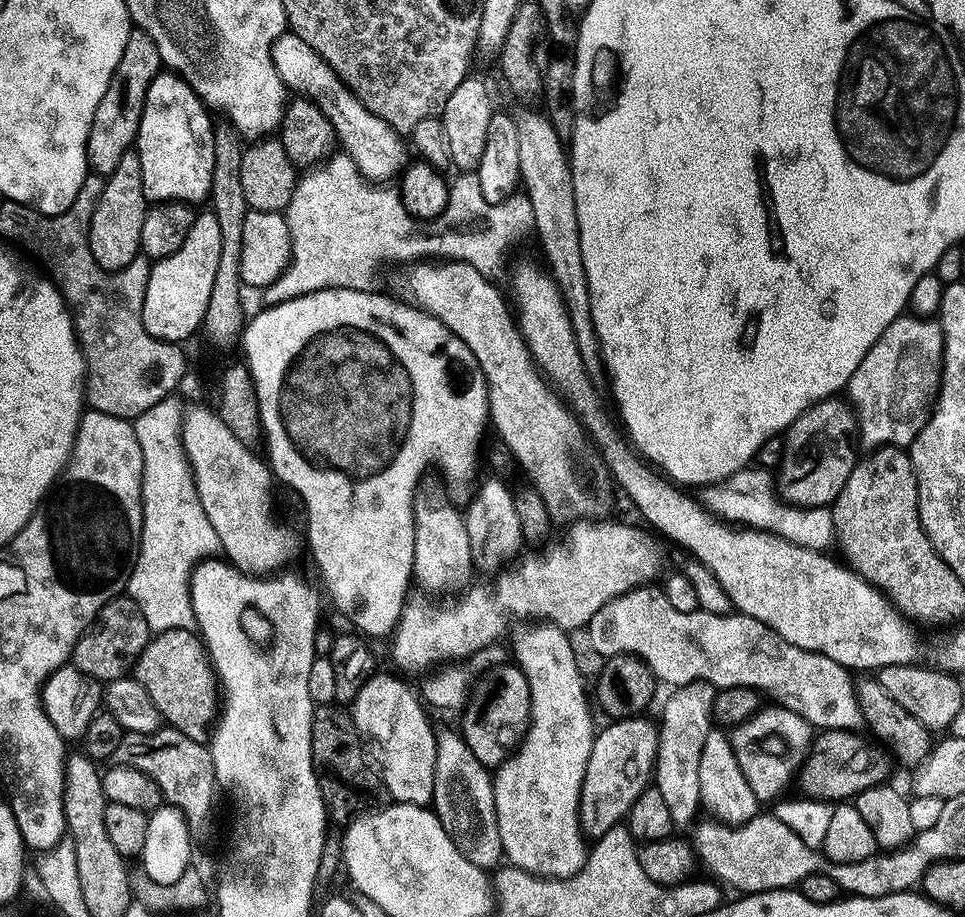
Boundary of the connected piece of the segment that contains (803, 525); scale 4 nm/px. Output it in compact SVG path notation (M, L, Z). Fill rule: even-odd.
M749 466L730 474L717 484L709 484L699 493L698 499L713 516L736 526L747 526L761 532L773 532L775 536L786 538L803 548L824 552L833 547L836 527L832 521L832 509L800 508L789 504L778 491L778 480L769 469Z

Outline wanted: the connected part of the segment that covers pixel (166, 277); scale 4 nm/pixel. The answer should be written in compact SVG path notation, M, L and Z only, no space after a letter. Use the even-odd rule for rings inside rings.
M204 210L193 222L192 229L189 227L185 231L178 250L153 263L150 282L146 282L145 301L142 302L142 322L154 339L183 342L187 336L201 331L221 250L222 230L218 230L218 218L211 210Z

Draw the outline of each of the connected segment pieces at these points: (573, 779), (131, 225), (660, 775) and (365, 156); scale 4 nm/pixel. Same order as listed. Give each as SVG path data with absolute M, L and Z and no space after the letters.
M547 622L528 624L528 627L513 633L515 663L525 674L531 690L531 719L528 732L519 747L493 773L495 812L499 828L502 832L510 832L503 850L507 863L535 876L550 879L569 879L579 871L584 865L588 848L580 828L578 806L596 726L592 724L584 680L574 648L567 636L565 629Z
M135 150L118 158L118 166L104 182L102 194L96 197L94 214L88 223L90 254L98 266L108 272L120 272L132 259L141 255L140 235L146 211L146 197L140 177L140 159Z
M708 682L688 683L671 693L673 695L665 702L662 710L657 752L658 771L654 782L665 799L666 807L670 809L672 823L677 829L687 829L697 819L697 812L700 812L698 767L706 736L712 729L713 700L717 691Z
M290 30L285 31L272 43L272 61L278 70L278 74L282 78L284 85L289 90L298 91L309 100L315 101L317 106L325 112L326 118L333 124L333 130L336 131L336 139L339 147L352 159L356 169L360 171L361 177L369 182L388 182L391 178L399 177L402 169L405 167L404 148L406 152L406 144L402 141L401 133L395 132L387 122L382 118L378 118L370 110L366 110L366 106L362 106L362 102L353 96L350 89L342 83L336 76L334 69L318 55L313 48L306 46L306 42L302 42L302 38L298 38Z

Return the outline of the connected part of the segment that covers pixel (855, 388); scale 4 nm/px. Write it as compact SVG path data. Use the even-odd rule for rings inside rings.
M901 314L870 346L866 358L858 362L858 370L848 379L846 389L858 421L858 440L865 449L875 450L885 446L909 446L927 422L930 405L938 388L938 374L944 364L944 332L939 319L921 318L915 314Z

